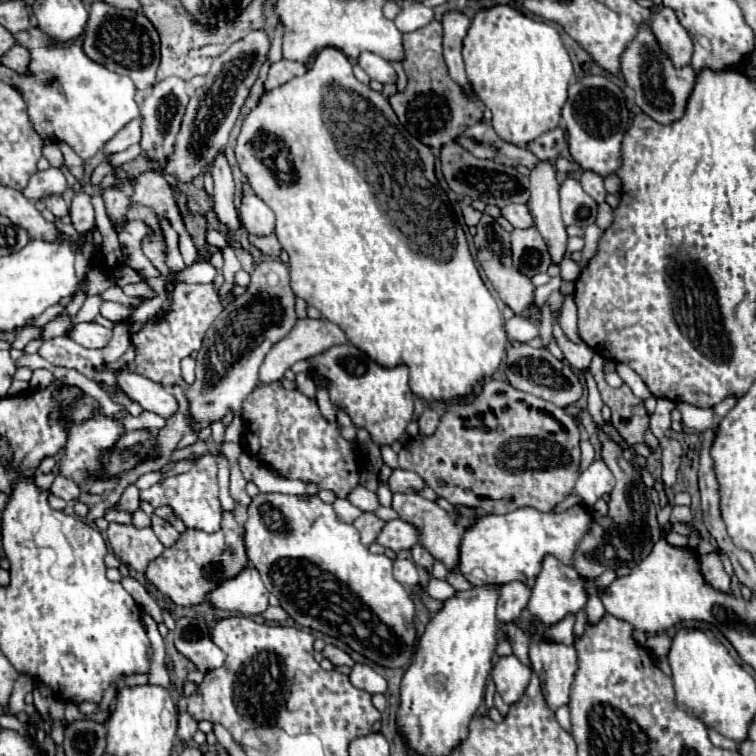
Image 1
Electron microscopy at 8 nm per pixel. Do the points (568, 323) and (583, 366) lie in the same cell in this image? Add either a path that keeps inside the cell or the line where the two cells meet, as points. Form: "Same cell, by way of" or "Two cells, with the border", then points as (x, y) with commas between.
Two cells, with the border (557, 318), (559, 326), (563, 331), (563, 334), (571, 342), (574, 342), (575, 344), (582, 343)

